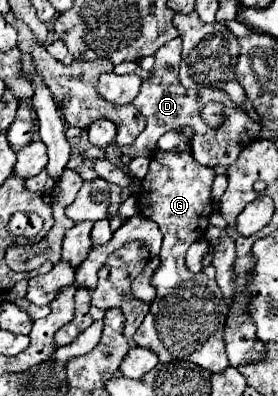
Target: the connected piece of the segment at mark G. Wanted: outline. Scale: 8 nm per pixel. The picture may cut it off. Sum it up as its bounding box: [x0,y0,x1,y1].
[133,149,229,373]

